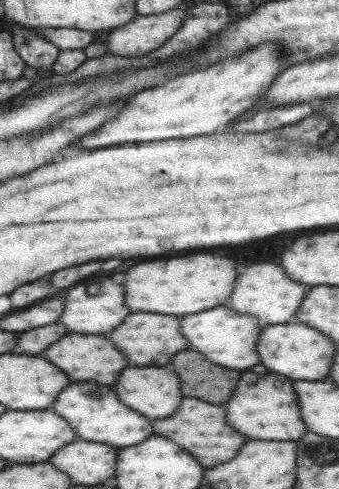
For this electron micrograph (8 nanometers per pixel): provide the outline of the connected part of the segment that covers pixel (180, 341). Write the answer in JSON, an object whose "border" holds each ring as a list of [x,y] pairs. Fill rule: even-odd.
{"border":[[[133,313],[129,315],[129,323],[125,323],[125,327],[113,331],[111,339],[117,347],[121,347],[121,351],[125,351],[125,355],[129,355],[129,359],[133,359],[133,365],[167,366],[176,353],[190,349],[189,341],[181,337],[179,323],[181,319],[175,315]]]}

